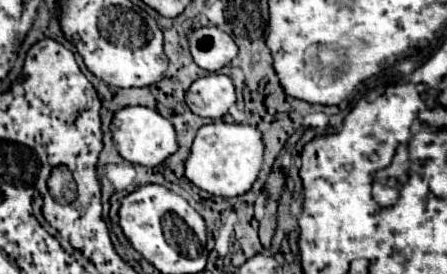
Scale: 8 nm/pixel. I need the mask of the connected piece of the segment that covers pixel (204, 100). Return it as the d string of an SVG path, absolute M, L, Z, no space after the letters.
M209 73L191 83L185 93L185 103L199 117L219 119L235 105L235 87L227 75Z

